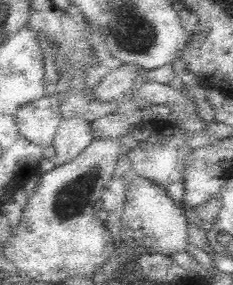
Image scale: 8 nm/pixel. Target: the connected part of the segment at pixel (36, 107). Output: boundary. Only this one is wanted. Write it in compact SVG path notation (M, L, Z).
M60 94L41 96L35 101L22 105L17 110L18 131L34 146L42 150L53 146L54 137L62 115L59 105Z

